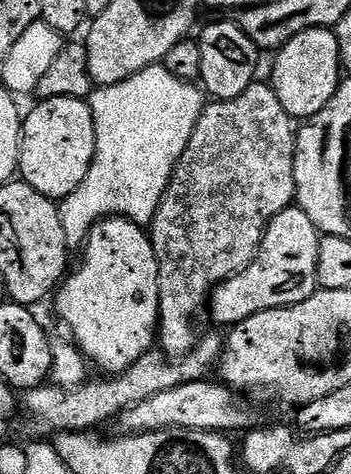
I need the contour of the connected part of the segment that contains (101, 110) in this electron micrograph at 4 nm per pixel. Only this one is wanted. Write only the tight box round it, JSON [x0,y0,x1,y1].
[58,64,204,248]

